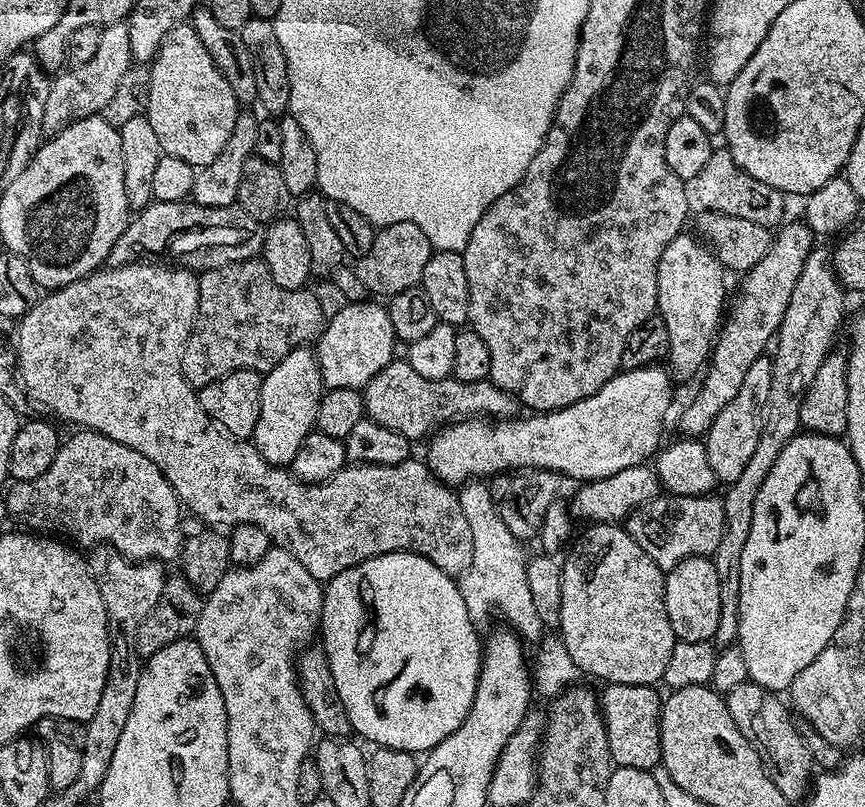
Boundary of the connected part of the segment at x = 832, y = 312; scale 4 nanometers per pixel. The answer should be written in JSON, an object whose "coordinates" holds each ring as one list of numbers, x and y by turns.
{"coordinates":[[820,246,813,247,812,253,806,258,806,266,802,266,802,274,798,274,798,282,794,282,794,294,790,294,790,306,786,306,786,314,782,318,778,339,774,344,776,356,771,357,770,395,766,398,766,410,762,414,762,434,758,434,758,446,754,446,754,455,750,457,742,478,738,478,738,482,727,485,722,492,724,529,722,530,722,542,718,542,718,550,714,553,722,590,722,614,718,614,718,630,714,637,717,645,735,645,740,635,740,567,742,566,742,549,746,546,746,538,750,534,750,522,754,518,754,498,758,498,758,490,762,490,762,482,766,482,766,474,770,474,770,466,778,462,778,454,786,450,786,446,795,436,801,435,802,398,810,382,814,382,814,374,818,374,818,366,822,366,828,353,833,351,832,338,844,318,844,296,846,297,846,292,832,268,829,249,826,250]]}

